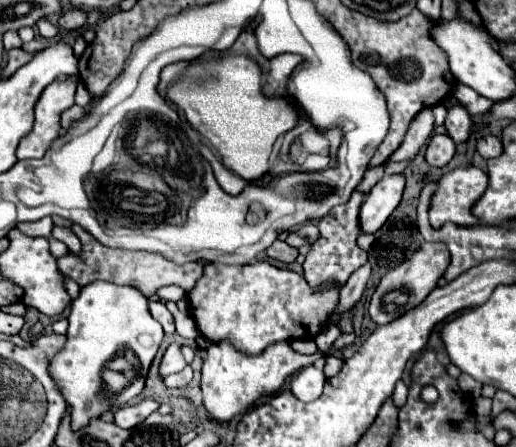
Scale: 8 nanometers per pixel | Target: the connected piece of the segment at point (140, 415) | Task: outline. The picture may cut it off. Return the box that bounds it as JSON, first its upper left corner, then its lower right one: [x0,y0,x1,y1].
[115,399,159,429]

